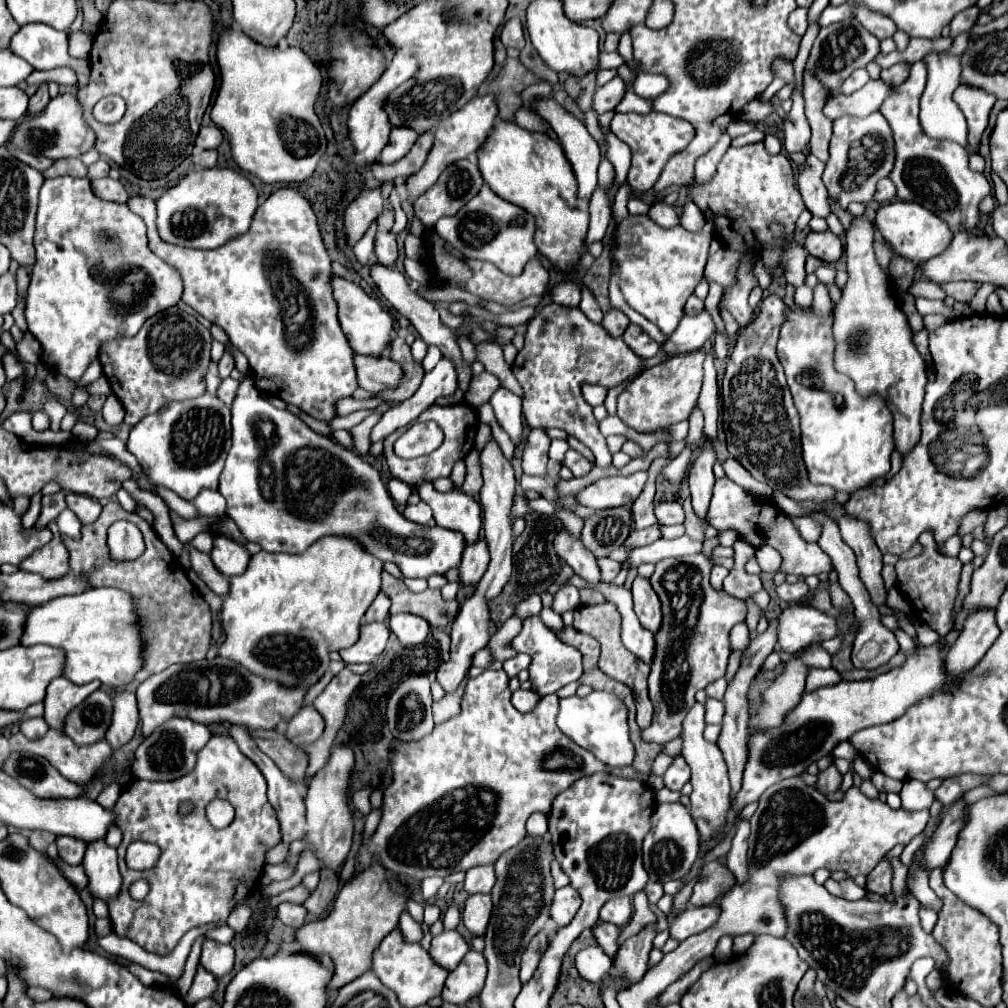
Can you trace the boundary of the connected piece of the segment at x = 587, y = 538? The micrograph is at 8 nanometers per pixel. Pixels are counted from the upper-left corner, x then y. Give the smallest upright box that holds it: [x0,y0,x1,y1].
[582,508,634,558]

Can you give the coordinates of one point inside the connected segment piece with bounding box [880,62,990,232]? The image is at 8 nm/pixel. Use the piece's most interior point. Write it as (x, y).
(935, 173)

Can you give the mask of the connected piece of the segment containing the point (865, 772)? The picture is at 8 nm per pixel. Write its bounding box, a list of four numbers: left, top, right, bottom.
[852,756,874,780]

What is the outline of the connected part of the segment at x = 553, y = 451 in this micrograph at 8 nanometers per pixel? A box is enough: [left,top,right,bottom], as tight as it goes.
[550,440,568,462]

